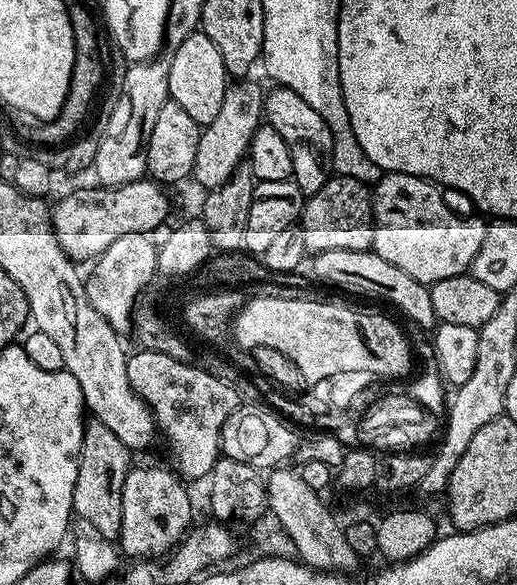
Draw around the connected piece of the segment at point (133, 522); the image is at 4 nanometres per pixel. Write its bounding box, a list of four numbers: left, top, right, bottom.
[118,466,193,561]

